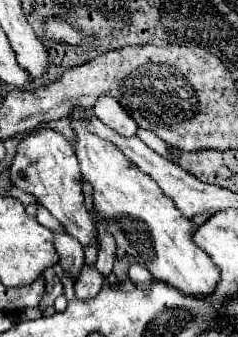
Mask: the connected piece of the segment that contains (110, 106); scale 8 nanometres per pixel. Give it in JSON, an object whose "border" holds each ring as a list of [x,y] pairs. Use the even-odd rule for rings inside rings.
{"border":[[[100,97],[94,105],[94,115],[122,137],[134,137],[138,131],[136,121],[112,97]]]}

